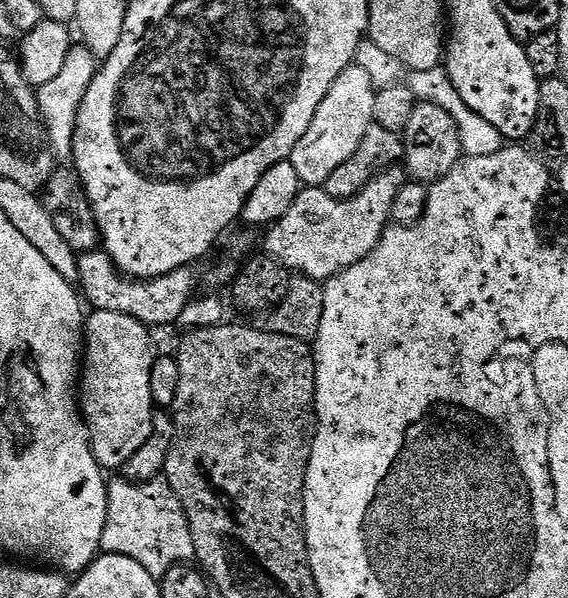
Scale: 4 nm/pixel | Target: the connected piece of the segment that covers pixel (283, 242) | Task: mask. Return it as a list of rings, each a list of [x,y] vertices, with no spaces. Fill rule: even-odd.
[[[393,167],[383,169],[358,195],[345,201],[334,199],[322,187],[301,188],[294,203],[290,203],[290,211],[267,230],[267,256],[281,261],[293,274],[327,281],[374,251],[390,224],[394,195],[404,184],[405,170]]]

